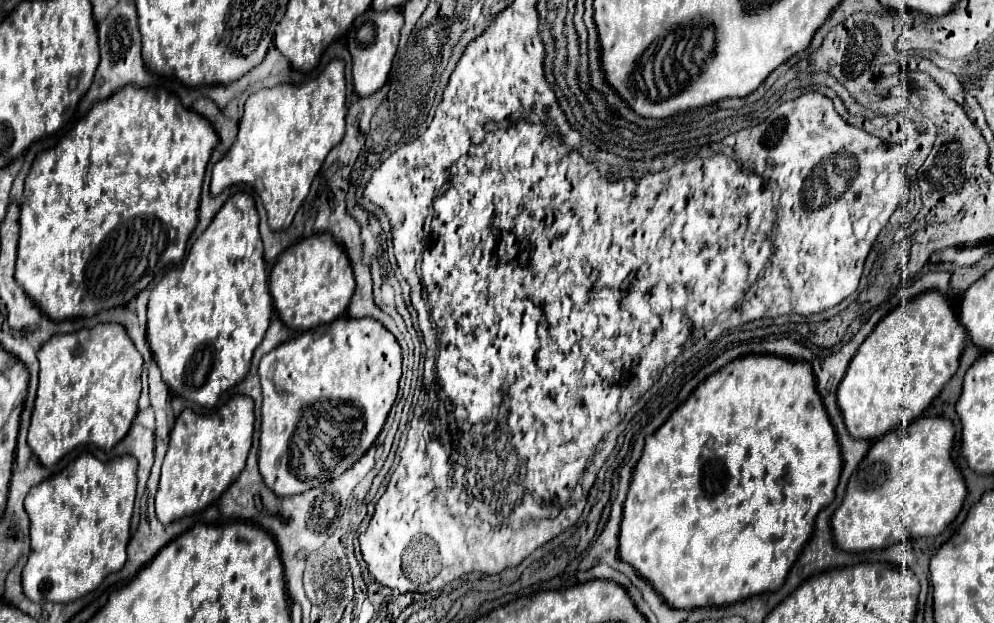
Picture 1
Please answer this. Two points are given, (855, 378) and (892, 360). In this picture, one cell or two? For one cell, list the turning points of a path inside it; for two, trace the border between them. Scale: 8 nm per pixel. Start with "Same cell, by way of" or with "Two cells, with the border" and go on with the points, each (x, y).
Same cell, by way of (883, 378)

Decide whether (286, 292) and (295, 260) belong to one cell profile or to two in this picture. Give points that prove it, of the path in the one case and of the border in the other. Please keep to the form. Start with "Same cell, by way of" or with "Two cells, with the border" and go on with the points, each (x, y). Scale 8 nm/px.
Same cell, by way of (290, 275)

